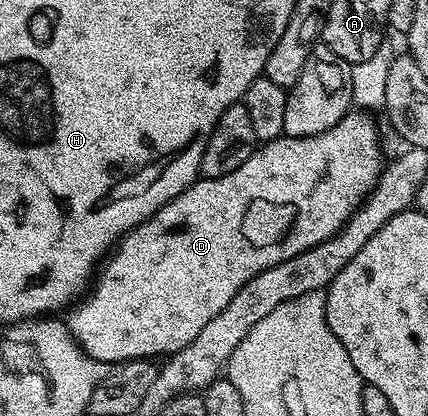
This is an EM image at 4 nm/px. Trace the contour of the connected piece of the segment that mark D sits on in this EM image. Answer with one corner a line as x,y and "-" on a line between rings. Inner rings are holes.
349,111
329,131
321,131
321,135
312,137
278,137
276,141
268,141
260,144
237,171
229,171
229,175
220,177
205,177
196,180
181,195
177,195
165,207
161,207
148,221
130,229
123,238
112,248
109,256
102,262
89,292
78,303
70,306
65,317
65,326
68,333
75,338
80,349
90,355
94,361
104,363
126,363
140,359
159,359
164,355
170,355
181,351
181,347
189,347
197,335
201,335
202,329
209,324
209,319
221,315
229,304
229,299
253,279
253,275
261,275
269,267
277,267
277,263
285,263
285,259
293,259
293,255
301,255
309,247
317,247
330,237
336,237
341,227
355,214
356,209
371,195
371,190
379,182
379,176
383,174
385,160
383,161
383,149
379,146
379,133
375,125
370,121
368,114
363,111

